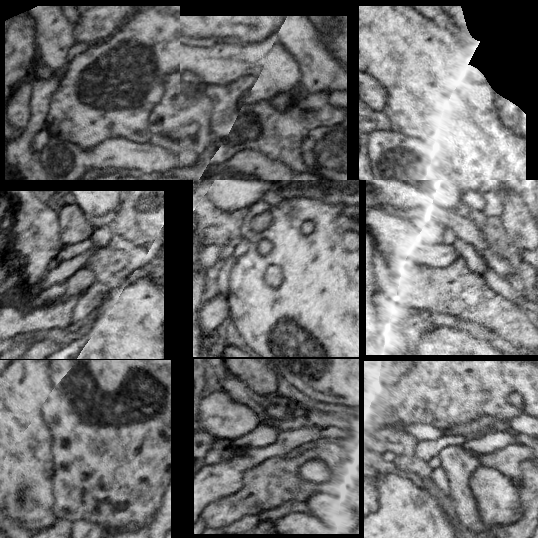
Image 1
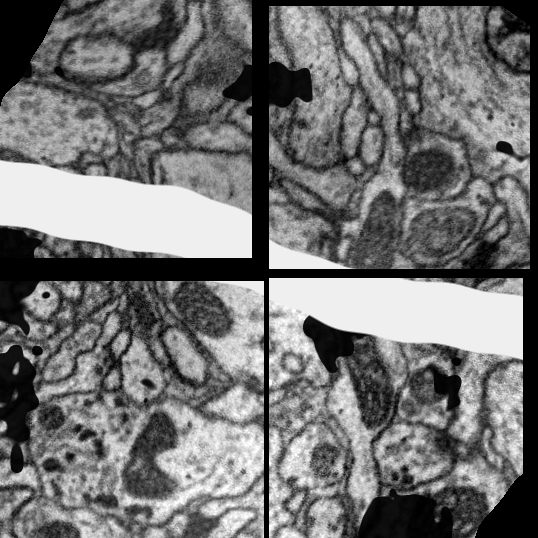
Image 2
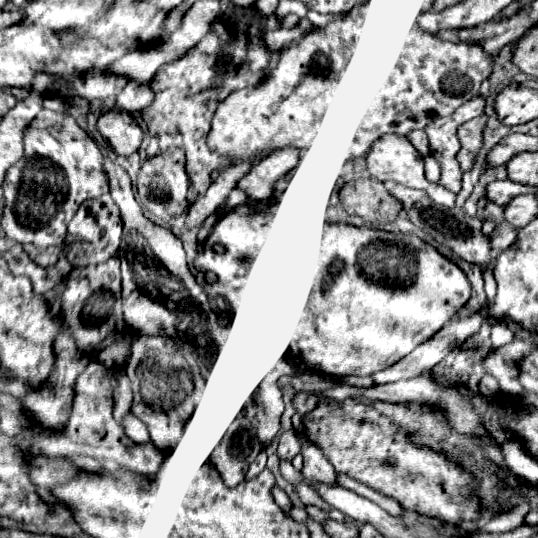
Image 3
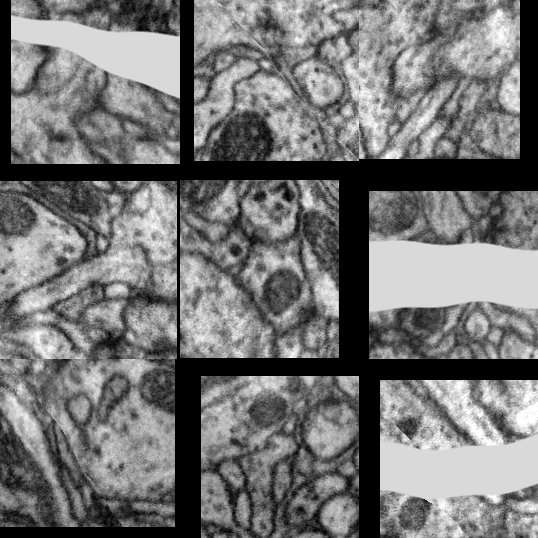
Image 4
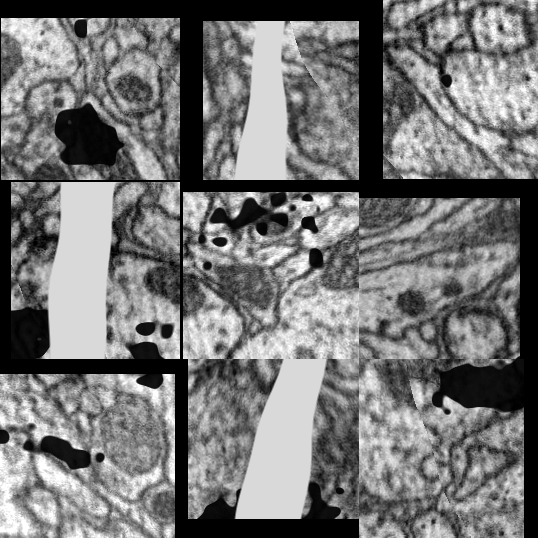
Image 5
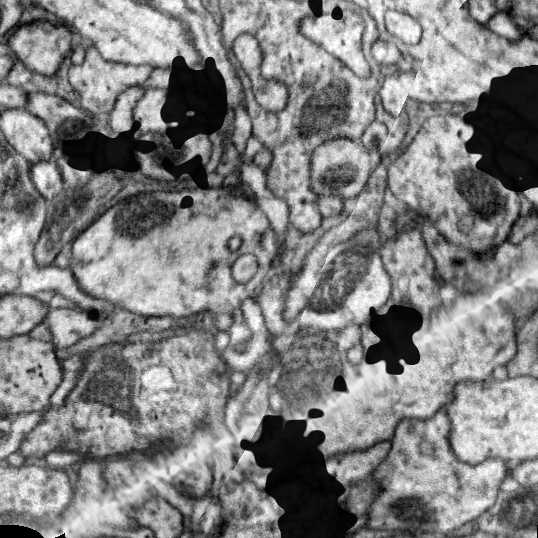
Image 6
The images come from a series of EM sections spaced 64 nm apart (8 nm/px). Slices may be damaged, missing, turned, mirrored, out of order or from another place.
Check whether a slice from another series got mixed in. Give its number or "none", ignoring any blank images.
none

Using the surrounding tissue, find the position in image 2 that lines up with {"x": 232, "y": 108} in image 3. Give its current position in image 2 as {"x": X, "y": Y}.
{"x": 232, "y": 486}

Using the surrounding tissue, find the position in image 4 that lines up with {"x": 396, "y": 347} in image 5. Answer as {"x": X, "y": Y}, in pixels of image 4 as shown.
{"x": 258, "y": 458}

